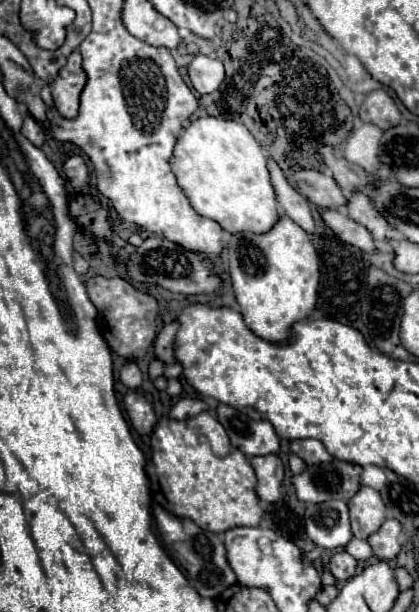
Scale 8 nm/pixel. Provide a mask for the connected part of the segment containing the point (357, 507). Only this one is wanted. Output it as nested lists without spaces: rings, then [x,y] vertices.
[[[360,487],[358,493],[348,501],[352,533],[358,539],[366,539],[386,519],[386,509],[380,493],[372,487]]]

